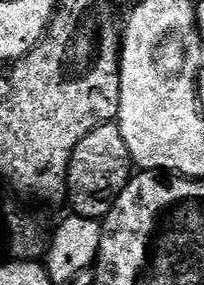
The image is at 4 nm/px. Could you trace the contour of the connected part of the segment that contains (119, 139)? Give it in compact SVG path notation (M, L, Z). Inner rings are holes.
M118 123L97 126L71 152L71 165L67 171L67 196L74 215L102 221L113 210L117 198L125 190L133 175L133 161L129 146L121 134Z

